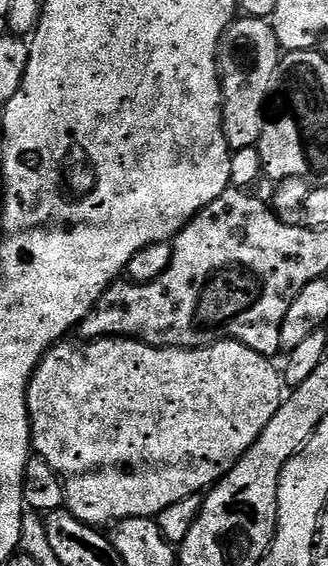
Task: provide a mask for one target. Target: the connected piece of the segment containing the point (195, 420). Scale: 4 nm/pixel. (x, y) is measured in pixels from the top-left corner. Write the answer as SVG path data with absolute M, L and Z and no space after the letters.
M111 337L109 339L91 339L89 341L63 341L55 343L38 363L34 376L30 379L26 404L30 414L30 438L33 450L62 479L62 488L66 494L65 510L70 511L81 523L90 527L105 528L105 523L113 524L119 519L132 517L157 517L168 505L184 501L184 497L202 495L207 489L223 479L240 457L264 433L264 425L272 421L276 409L280 409L284 398L283 376L279 368L274 368L269 358L261 350L245 347L235 339L222 339L218 343L209 343L207 347L153 347L133 337Z

